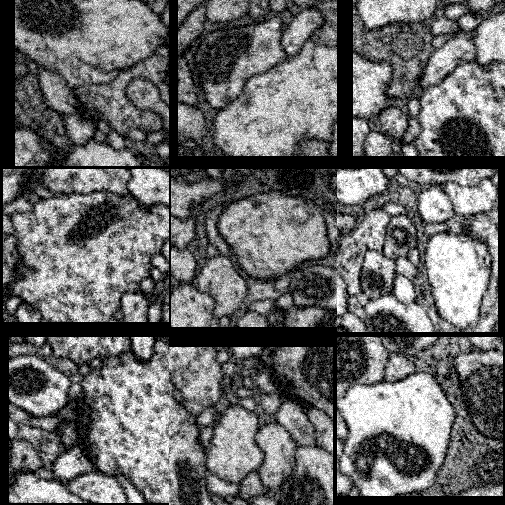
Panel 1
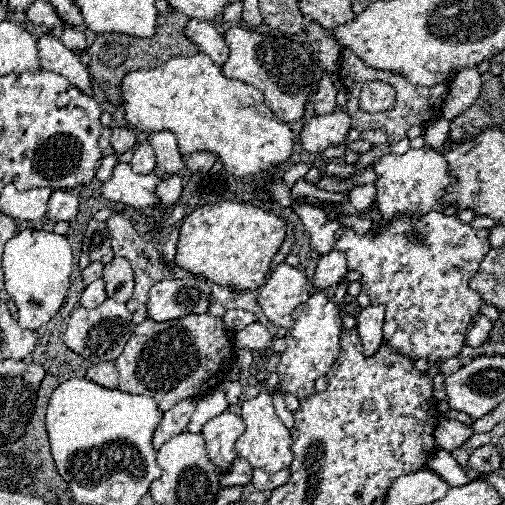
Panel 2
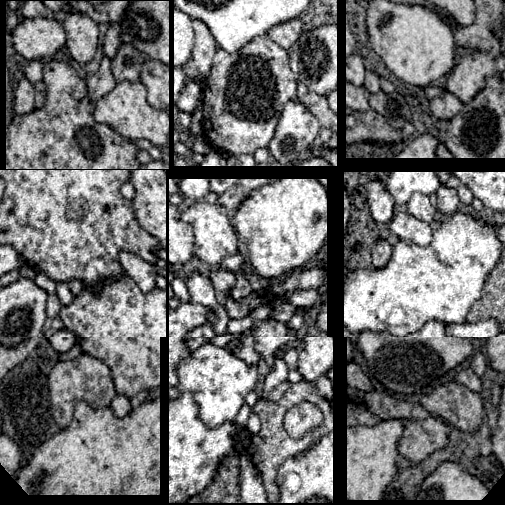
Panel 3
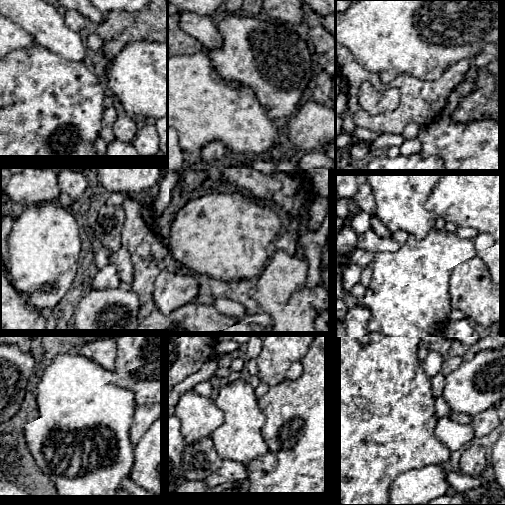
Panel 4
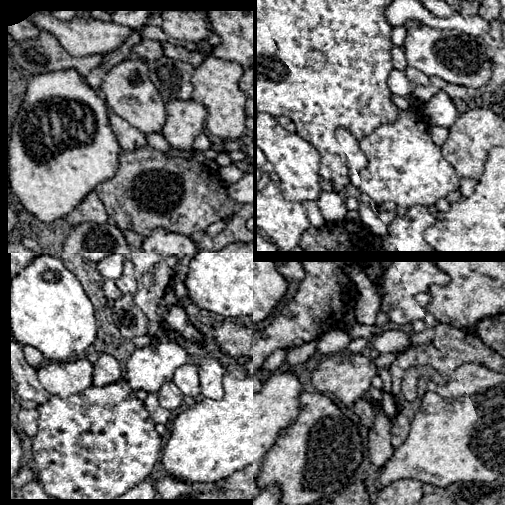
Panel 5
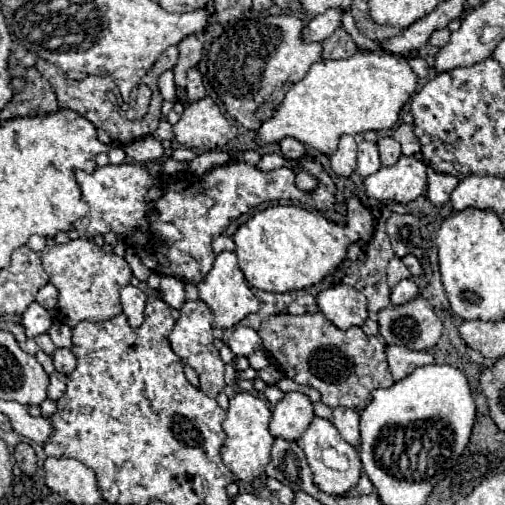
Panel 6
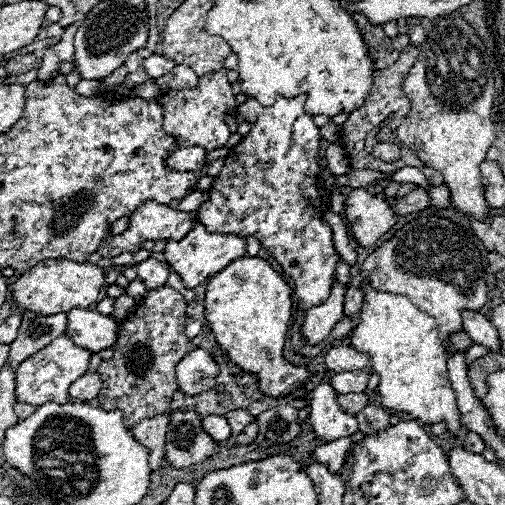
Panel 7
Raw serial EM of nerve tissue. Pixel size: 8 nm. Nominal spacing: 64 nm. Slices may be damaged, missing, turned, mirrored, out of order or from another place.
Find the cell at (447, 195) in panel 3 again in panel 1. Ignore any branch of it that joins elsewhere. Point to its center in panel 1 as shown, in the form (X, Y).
(393, 122)

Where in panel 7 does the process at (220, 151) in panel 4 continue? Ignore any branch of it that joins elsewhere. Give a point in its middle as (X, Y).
(354, 299)

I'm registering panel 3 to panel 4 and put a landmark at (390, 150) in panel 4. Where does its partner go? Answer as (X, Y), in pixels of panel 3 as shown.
(254, 392)

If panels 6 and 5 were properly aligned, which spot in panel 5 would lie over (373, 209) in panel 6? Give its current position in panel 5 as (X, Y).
(166, 334)

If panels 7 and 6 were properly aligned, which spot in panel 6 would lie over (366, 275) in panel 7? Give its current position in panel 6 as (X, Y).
(265, 131)

